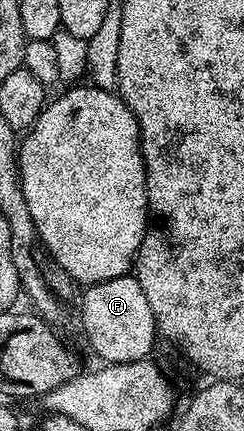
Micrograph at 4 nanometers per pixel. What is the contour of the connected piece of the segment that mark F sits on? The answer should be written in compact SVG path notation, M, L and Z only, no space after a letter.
M116 276L112 280L95 282L87 285L82 294L82 330L86 333L86 342L99 354L106 364L116 362L141 362L151 357L150 349L154 346L154 338L158 334L158 324L148 304L148 296L144 296L144 288L140 288L138 278L134 276Z

